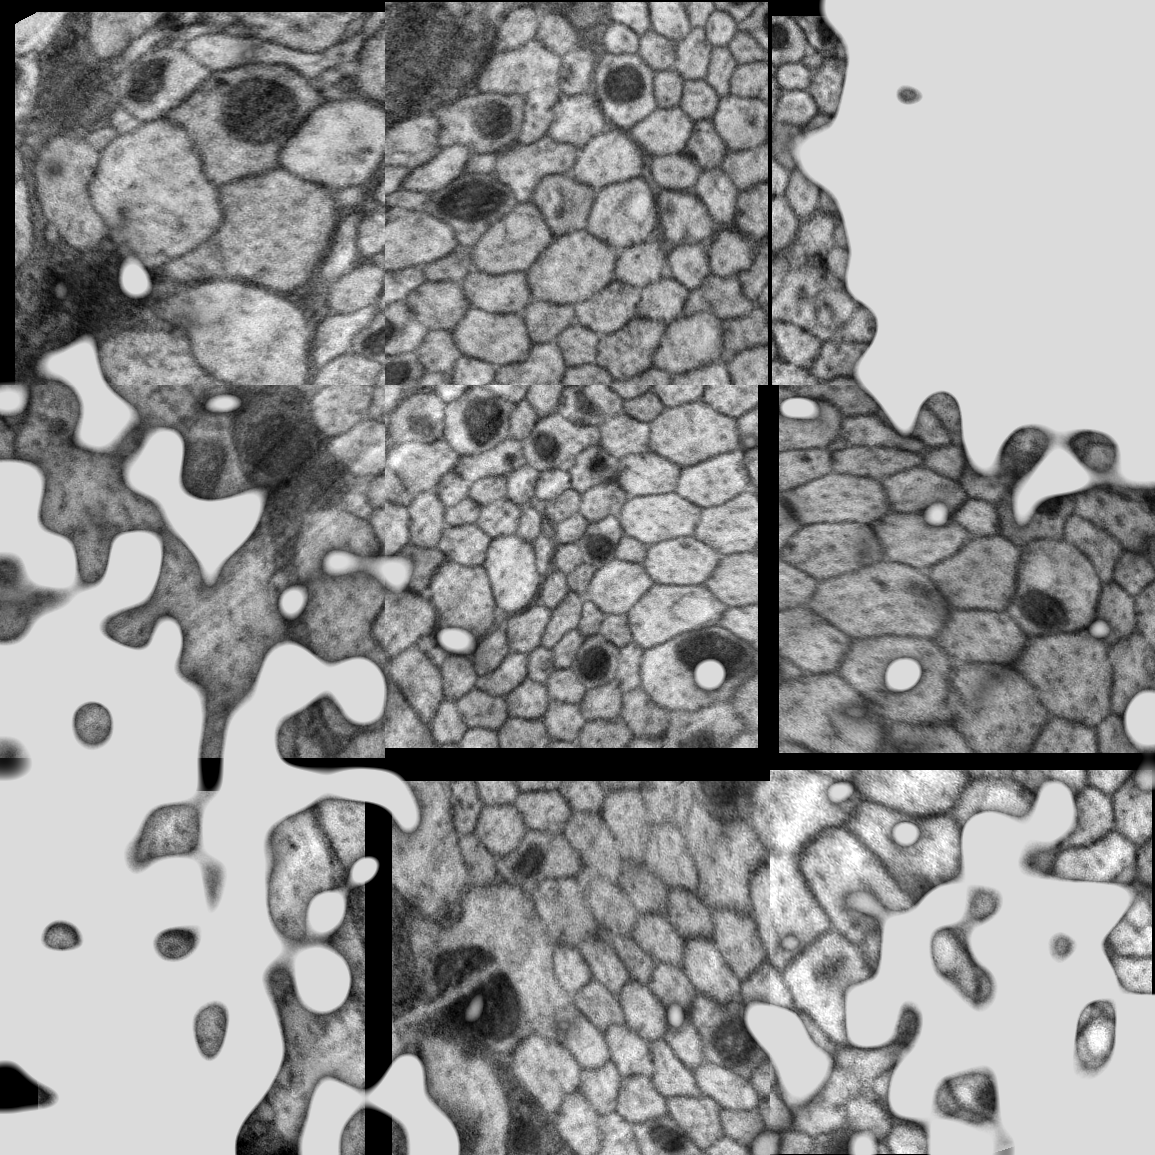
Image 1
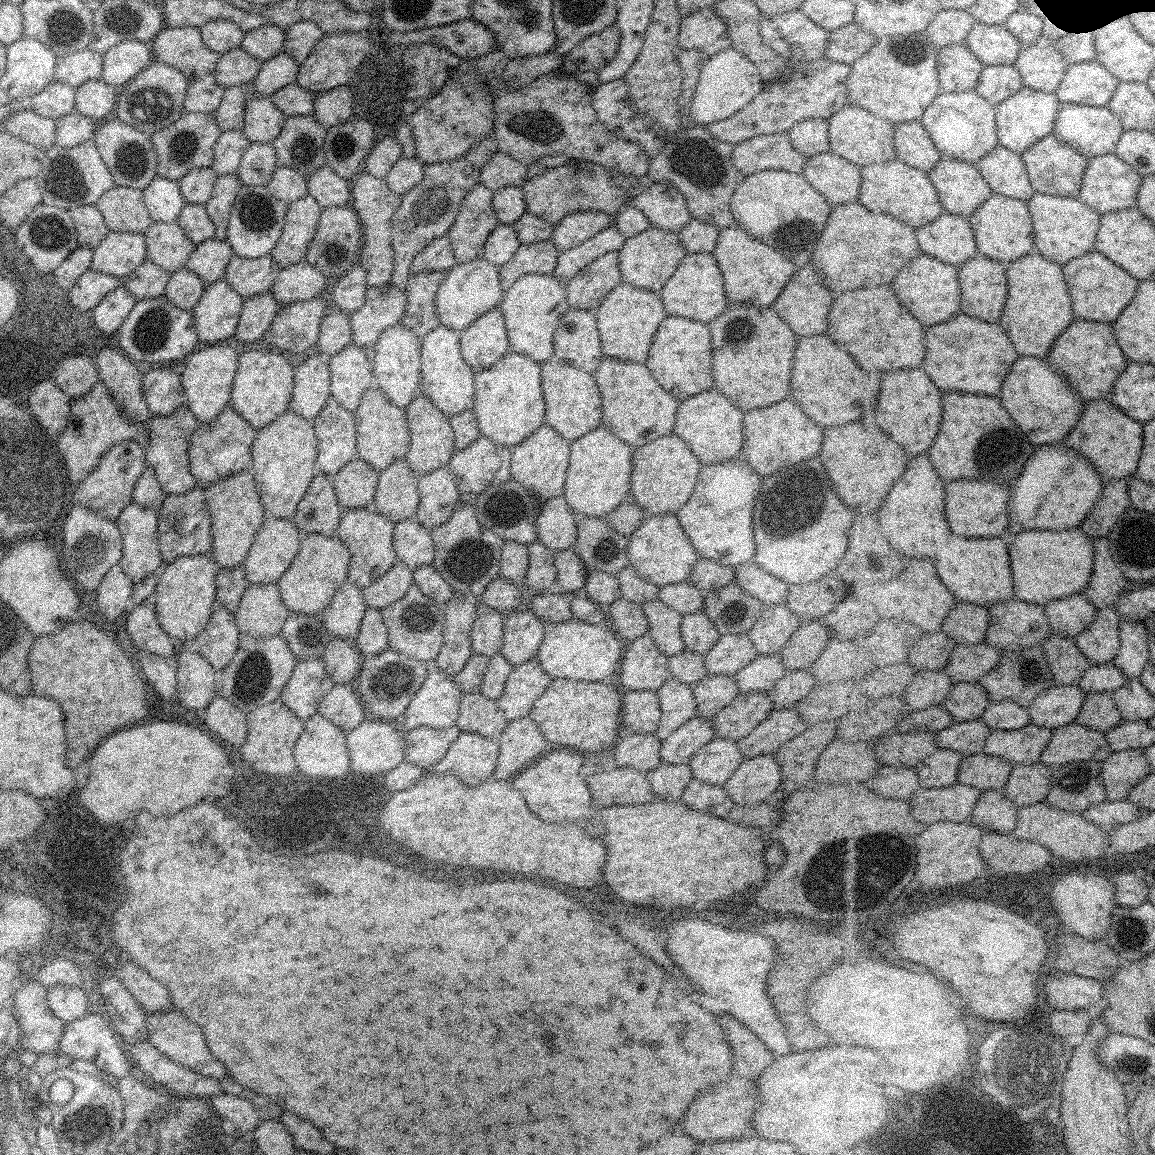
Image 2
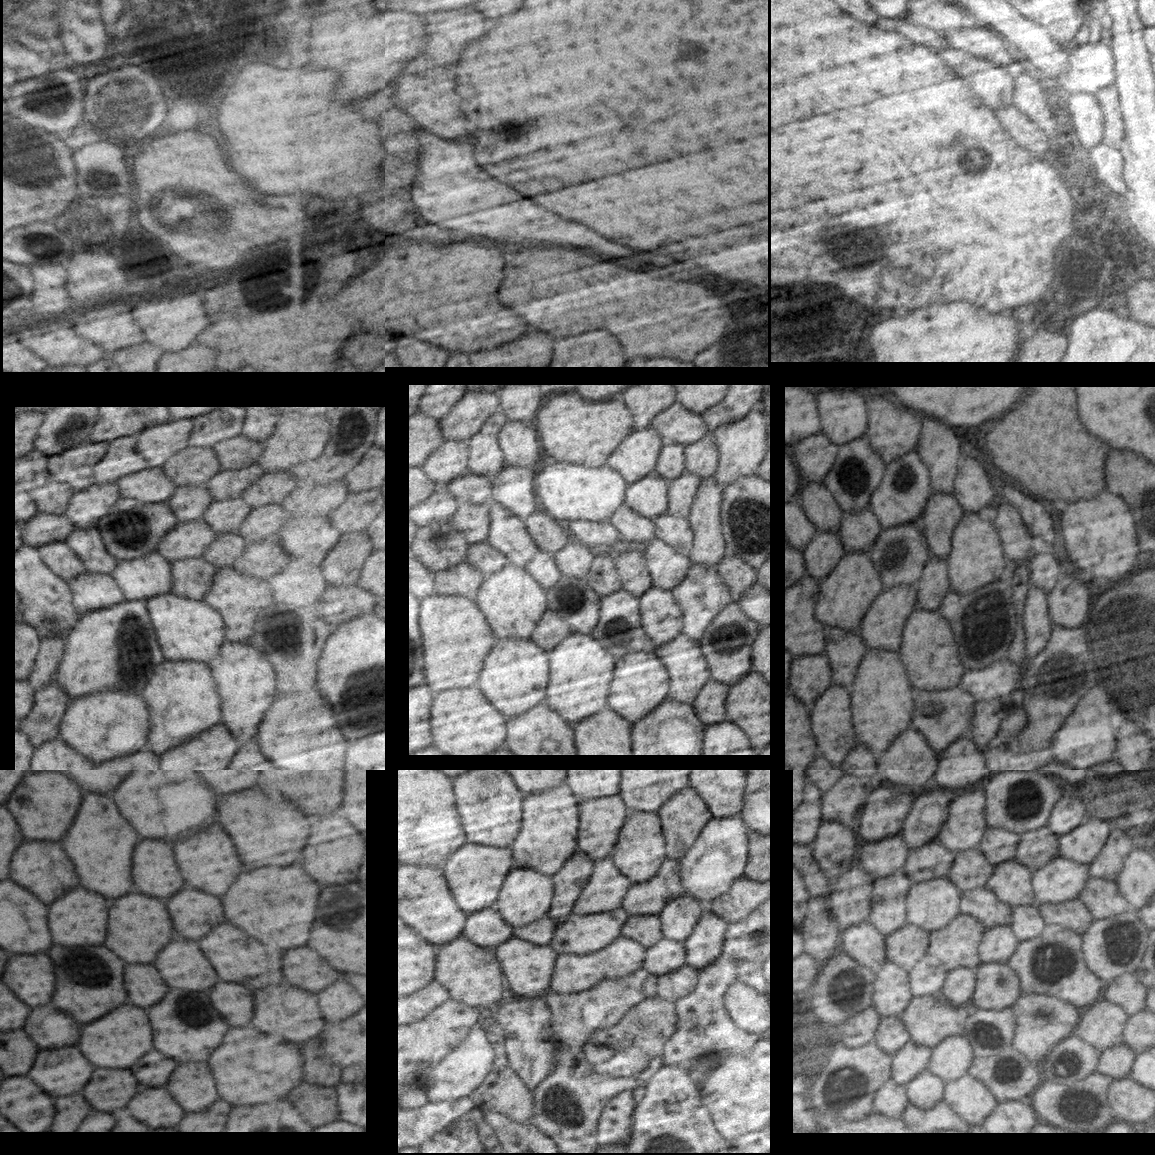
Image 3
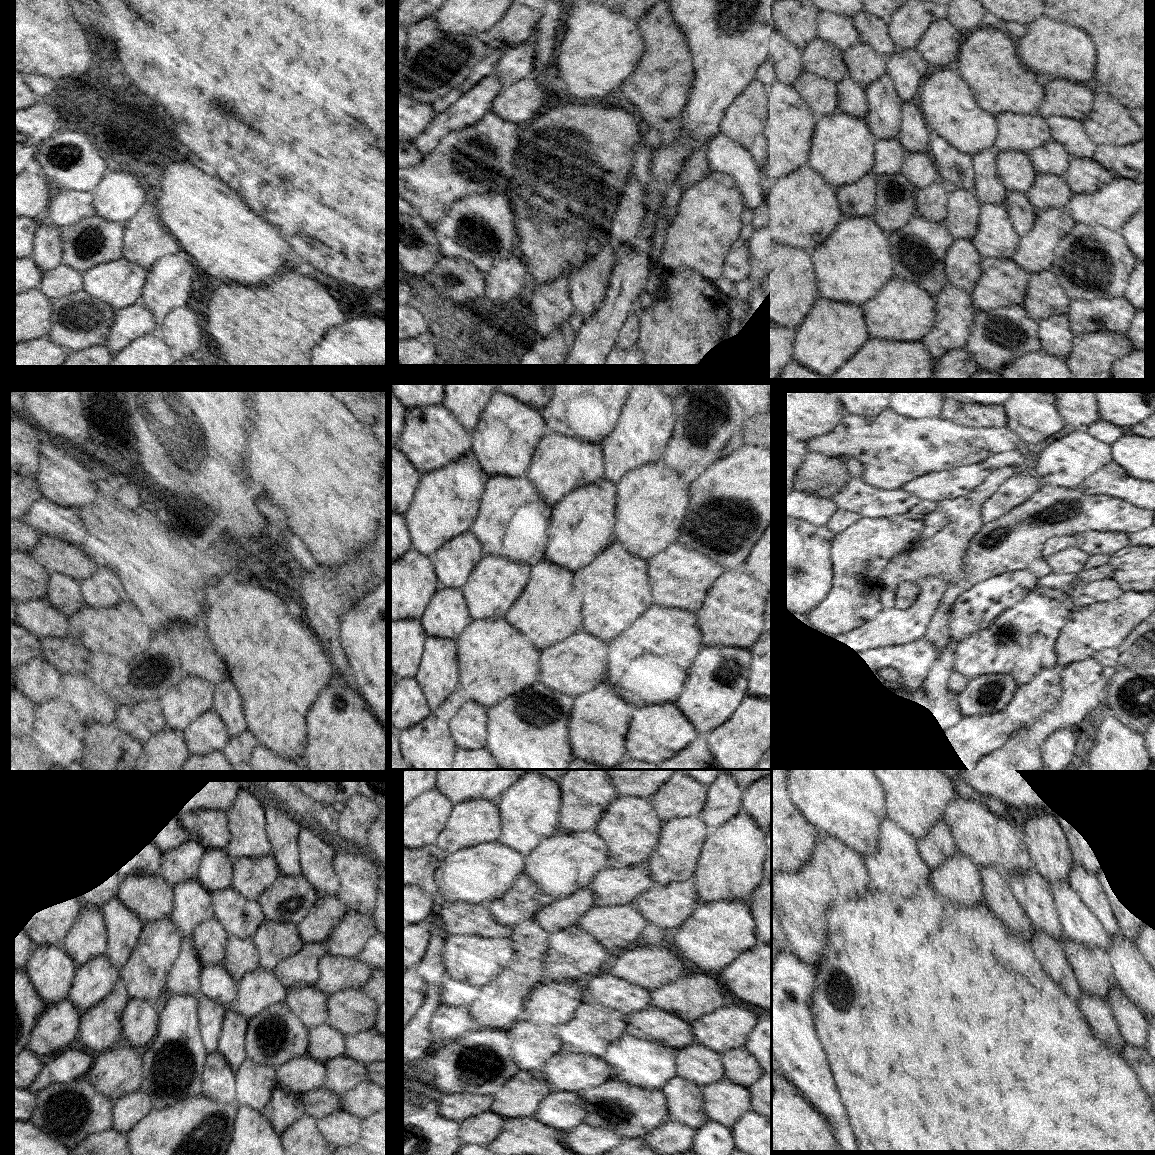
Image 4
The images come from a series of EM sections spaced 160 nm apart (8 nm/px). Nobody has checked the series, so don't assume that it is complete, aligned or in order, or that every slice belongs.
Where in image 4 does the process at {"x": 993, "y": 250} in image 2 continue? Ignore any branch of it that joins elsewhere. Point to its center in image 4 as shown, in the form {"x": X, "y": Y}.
{"x": 404, "y": 588}

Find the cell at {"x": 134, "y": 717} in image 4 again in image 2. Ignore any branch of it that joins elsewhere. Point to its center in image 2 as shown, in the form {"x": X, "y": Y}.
{"x": 778, "y": 727}

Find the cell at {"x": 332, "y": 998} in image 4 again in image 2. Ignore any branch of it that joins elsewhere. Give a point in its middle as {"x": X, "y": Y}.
{"x": 967, "y": 737}

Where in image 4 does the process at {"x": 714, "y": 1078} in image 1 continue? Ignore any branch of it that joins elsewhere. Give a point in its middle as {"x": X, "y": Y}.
{"x": 254, "y": 991}

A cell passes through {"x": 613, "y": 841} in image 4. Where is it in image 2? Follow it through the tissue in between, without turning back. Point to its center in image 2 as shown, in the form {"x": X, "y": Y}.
{"x": 381, "y": 435}

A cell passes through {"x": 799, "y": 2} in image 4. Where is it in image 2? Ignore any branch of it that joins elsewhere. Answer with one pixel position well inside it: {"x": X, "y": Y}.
{"x": 774, "y": 625}

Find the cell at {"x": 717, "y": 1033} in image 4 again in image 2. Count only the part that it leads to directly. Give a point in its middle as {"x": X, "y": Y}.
{"x": 215, "y": 314}

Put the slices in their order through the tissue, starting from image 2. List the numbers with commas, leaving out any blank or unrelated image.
2, 1, 3, 4

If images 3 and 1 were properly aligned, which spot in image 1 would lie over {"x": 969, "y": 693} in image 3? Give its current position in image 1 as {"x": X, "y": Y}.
{"x": 543, "y": 190}

